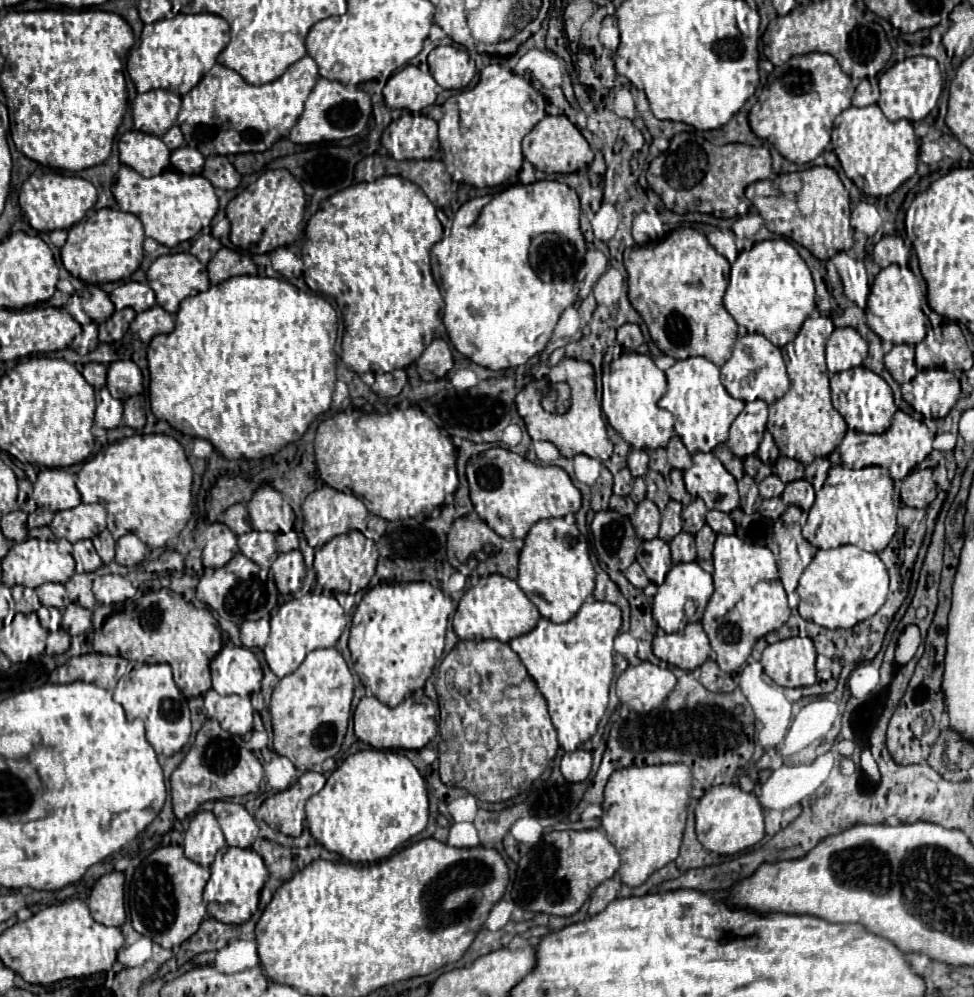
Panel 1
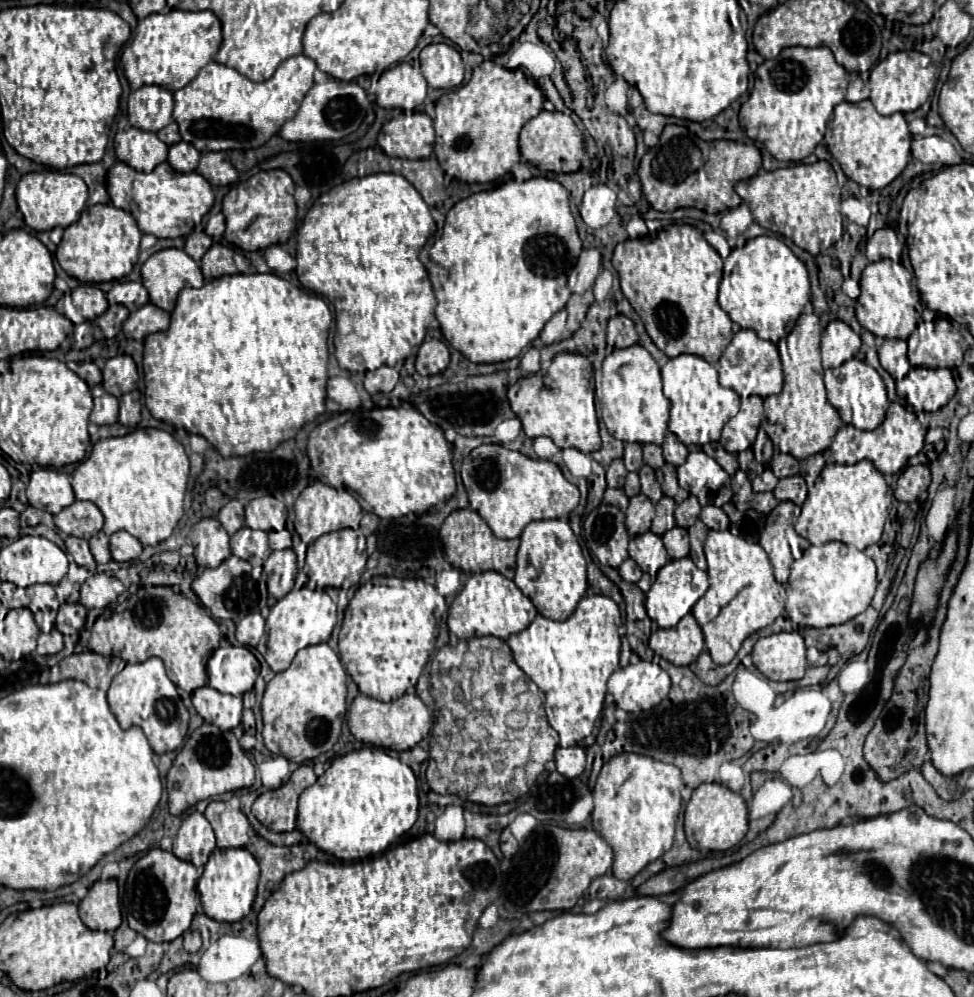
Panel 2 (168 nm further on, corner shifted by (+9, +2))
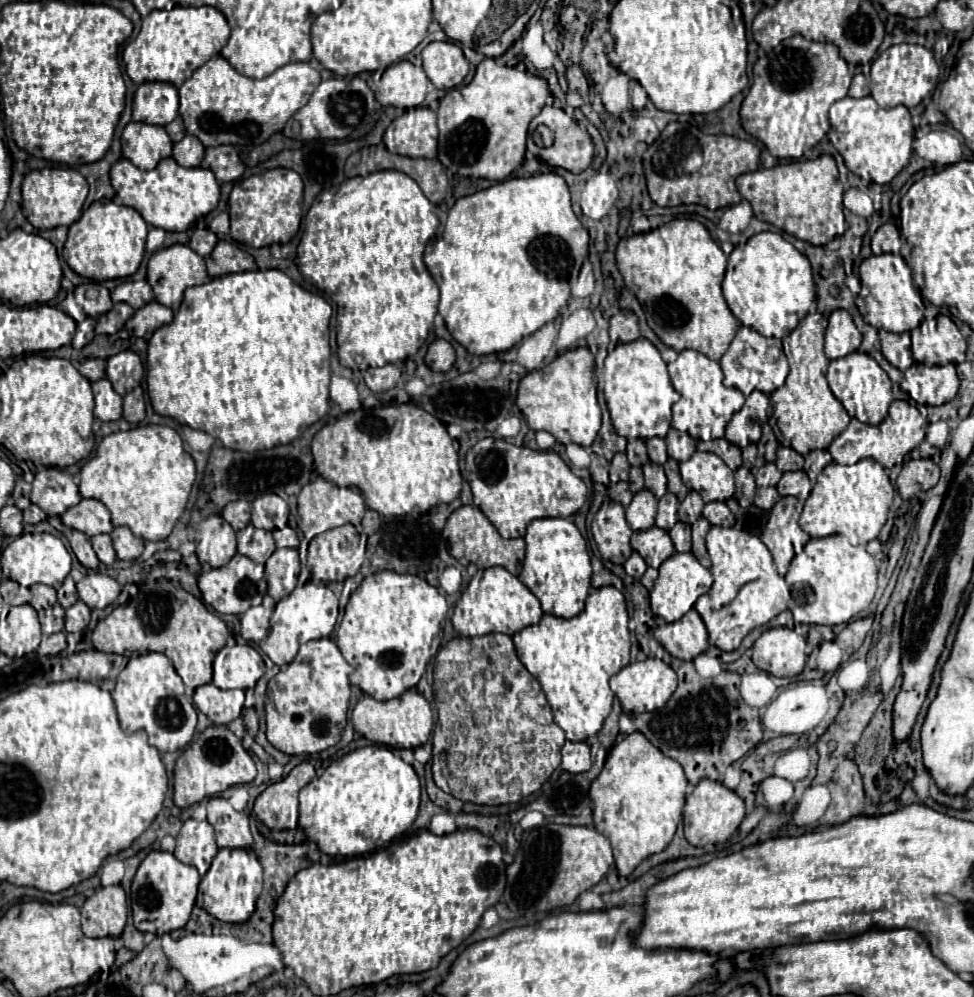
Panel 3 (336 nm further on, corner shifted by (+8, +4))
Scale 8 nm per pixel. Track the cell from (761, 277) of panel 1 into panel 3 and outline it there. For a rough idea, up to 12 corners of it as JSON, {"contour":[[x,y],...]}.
{"contour":[[780,233],[734,247],[734,317],[782,339],[816,299],[810,261]]}

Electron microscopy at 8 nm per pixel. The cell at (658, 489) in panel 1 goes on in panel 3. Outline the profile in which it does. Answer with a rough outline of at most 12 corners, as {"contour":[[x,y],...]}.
{"contour":[[648,461],[644,469],[646,489],[660,499],[666,493],[662,465]]}

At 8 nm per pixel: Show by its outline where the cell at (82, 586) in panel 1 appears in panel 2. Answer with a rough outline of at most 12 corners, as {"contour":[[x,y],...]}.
{"contour":[[67,577],[55,585],[61,603],[79,601],[79,583]]}

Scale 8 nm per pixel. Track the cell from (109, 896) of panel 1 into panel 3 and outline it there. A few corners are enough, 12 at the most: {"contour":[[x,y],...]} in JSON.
{"contour":[[98,887],[80,907],[86,937],[120,937],[126,893]]}

